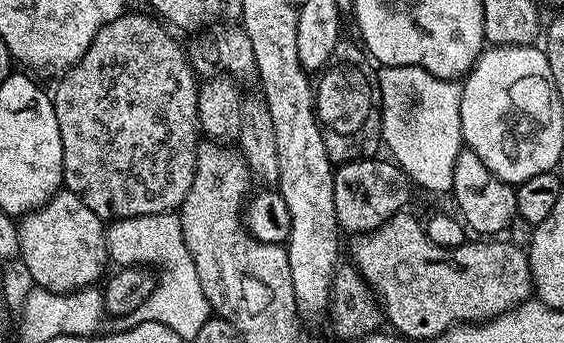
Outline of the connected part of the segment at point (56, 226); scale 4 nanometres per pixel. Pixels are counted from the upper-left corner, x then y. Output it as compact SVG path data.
M60 191L52 195L40 209L28 213L18 222L20 251L18 256L23 259L27 273L34 284L40 289L47 289L51 293L73 293L78 289L94 286L95 281L104 280L103 272L109 266L107 256L107 235L105 222L98 217L77 195Z

